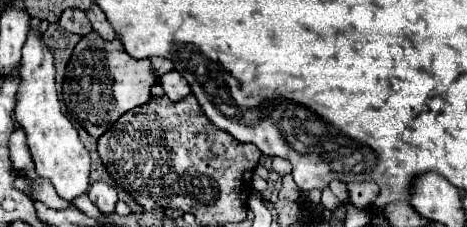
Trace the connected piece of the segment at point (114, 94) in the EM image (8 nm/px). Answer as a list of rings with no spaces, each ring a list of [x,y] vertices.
[[[91,31],[89,35],[81,37],[67,63],[63,103],[67,107],[67,115],[81,123],[81,127],[93,139],[99,139],[123,113],[147,103],[155,83],[157,77],[151,71],[149,59],[133,59],[125,53],[119,39],[107,43],[95,31]]]

